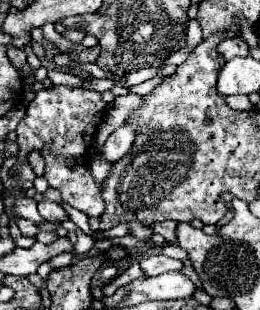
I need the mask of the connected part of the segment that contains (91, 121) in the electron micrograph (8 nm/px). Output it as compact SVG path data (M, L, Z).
M51 86L37 92L33 102L27 106L25 118L17 126L17 144L21 148L35 148L35 142L59 142L59 150L39 150L45 160L43 178L51 188L63 194L63 200L73 208L89 214L101 216L105 202L101 198L101 184L95 182L91 168L87 166L87 150L93 144L93 136L103 122L107 112L107 102L101 94L87 88L71 86Z

